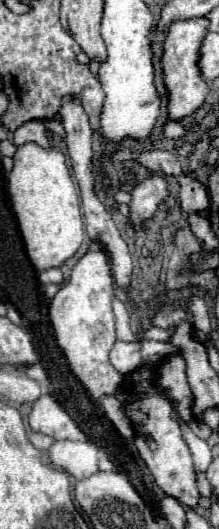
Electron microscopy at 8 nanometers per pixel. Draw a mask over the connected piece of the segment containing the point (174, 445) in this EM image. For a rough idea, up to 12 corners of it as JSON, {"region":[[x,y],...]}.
{"region":[[140,367],[124,405],[136,447],[156,485],[186,507],[200,493],[174,405],[156,387],[156,369]]}

